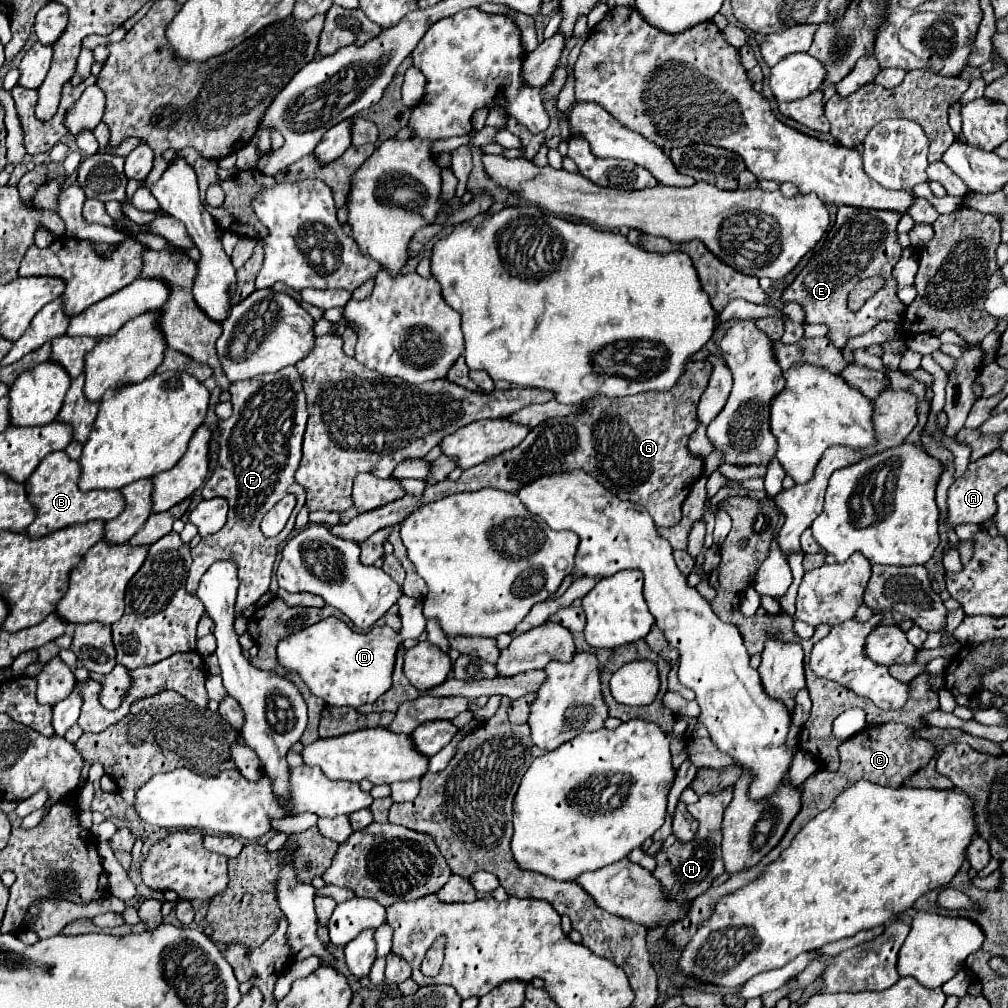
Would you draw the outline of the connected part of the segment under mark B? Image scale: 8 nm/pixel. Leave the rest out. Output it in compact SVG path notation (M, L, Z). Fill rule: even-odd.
M52 452L38 464L34 474L26 480L26 494L30 494L30 504L34 506L34 510L38 510L38 518L34 518L34 522L26 530L30 538L42 538L66 526L84 524L90 520L108 522L124 510L124 500L118 490L82 492L78 488L78 478L80 464L76 460L70 460L66 452Z

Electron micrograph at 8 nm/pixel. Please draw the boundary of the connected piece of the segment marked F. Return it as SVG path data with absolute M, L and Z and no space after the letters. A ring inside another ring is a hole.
M294 366L278 370L274 376L264 374L258 378L234 382L230 386L232 394L232 416L228 420L218 420L220 430L220 452L218 466L214 468L210 480L202 488L202 498L210 500L222 496L230 504L228 522L222 530L212 536L202 538L192 548L192 568L186 580L186 590L196 594L202 574L218 560L234 560L238 564L238 600L236 616L260 600L260 596L270 586L270 574L276 560L278 544L294 529L298 510L304 506L306 490L294 480L294 474L302 458L302 436L308 420L306 398L302 390L302 378ZM286 494L296 496L294 508L285 528L276 538L266 538L260 534L262 516L280 502Z

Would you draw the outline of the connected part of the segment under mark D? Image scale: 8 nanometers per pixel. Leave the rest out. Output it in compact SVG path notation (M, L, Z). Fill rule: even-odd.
M402 596L400 606L400 632L388 626L374 626L368 634L354 632L340 618L326 618L318 624L304 628L278 644L278 662L302 676L310 692L322 698L330 706L352 706L358 708L368 702L376 702L386 690L390 690L392 670L400 642L406 638L418 638L426 627L422 612L422 600Z

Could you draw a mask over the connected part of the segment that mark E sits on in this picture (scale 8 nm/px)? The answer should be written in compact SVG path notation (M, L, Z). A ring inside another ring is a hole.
M852 206L838 208L836 224L830 228L822 246L812 254L808 264L800 270L794 282L784 290L780 300L784 304L798 302L804 310L804 324L826 324L836 332L836 346L842 348L848 338L868 332L872 326L883 320L902 320L906 306L896 295L897 283L892 276L896 262L900 260L902 248L896 238L896 224L900 220L898 212L886 210L858 210ZM882 276L886 278L886 288L882 286L872 298L857 312L850 312L846 306L848 292L864 278Z

